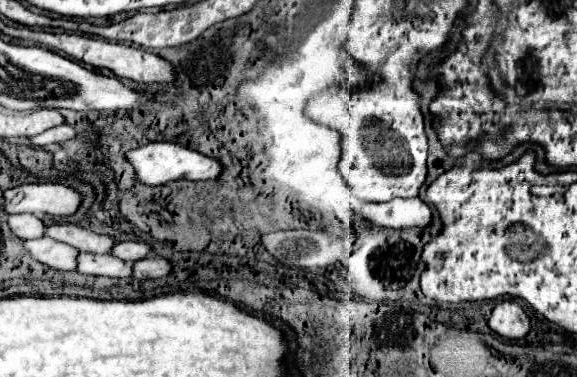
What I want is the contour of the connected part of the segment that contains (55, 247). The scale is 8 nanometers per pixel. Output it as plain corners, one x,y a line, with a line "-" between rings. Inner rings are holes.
49,236
37,238
37,240
25,240
25,250
39,260
41,264
55,268
55,270
77,270
77,256
79,250
71,248
69,244
57,242

